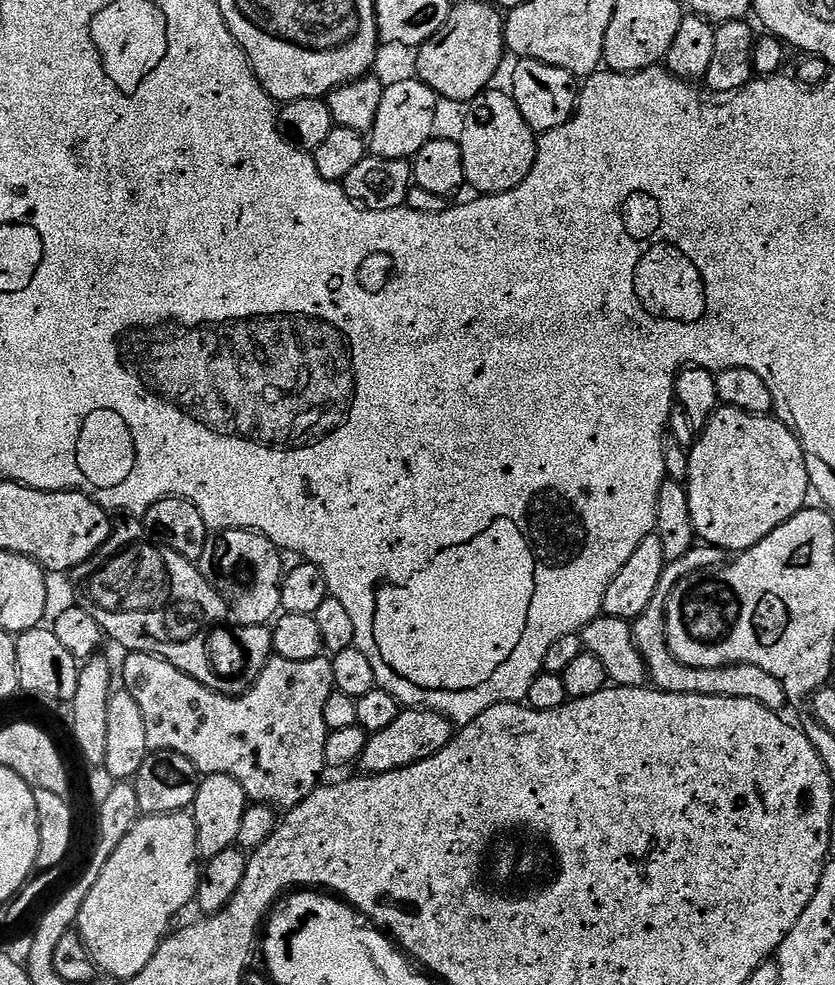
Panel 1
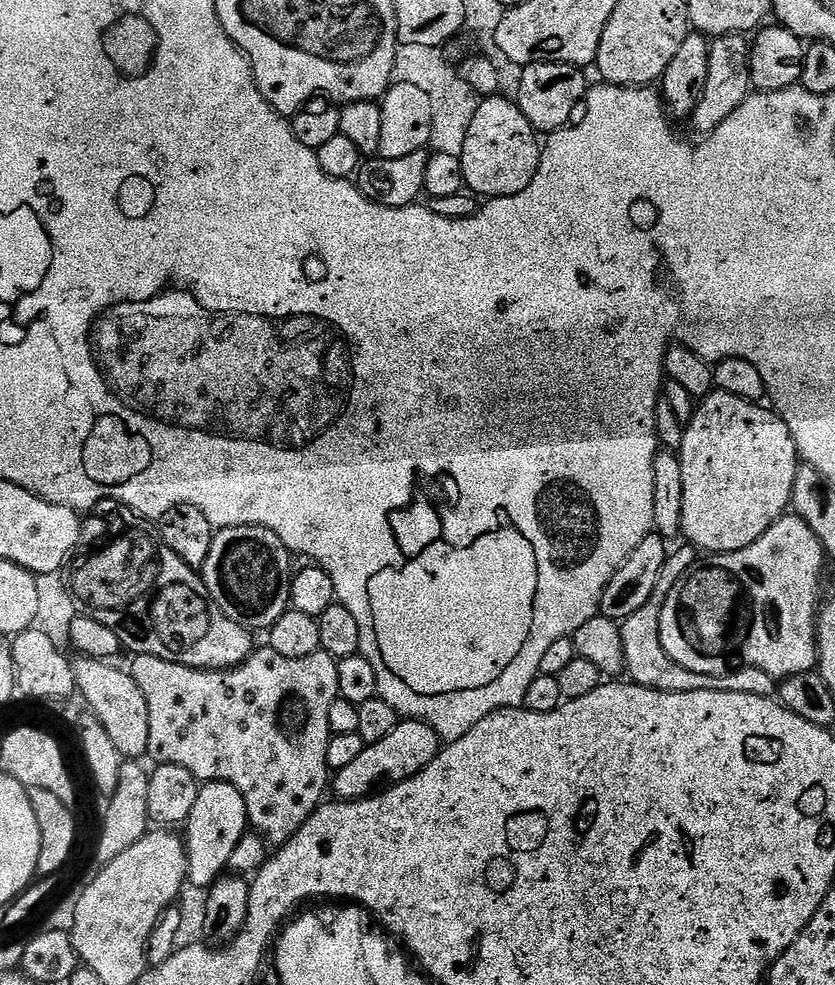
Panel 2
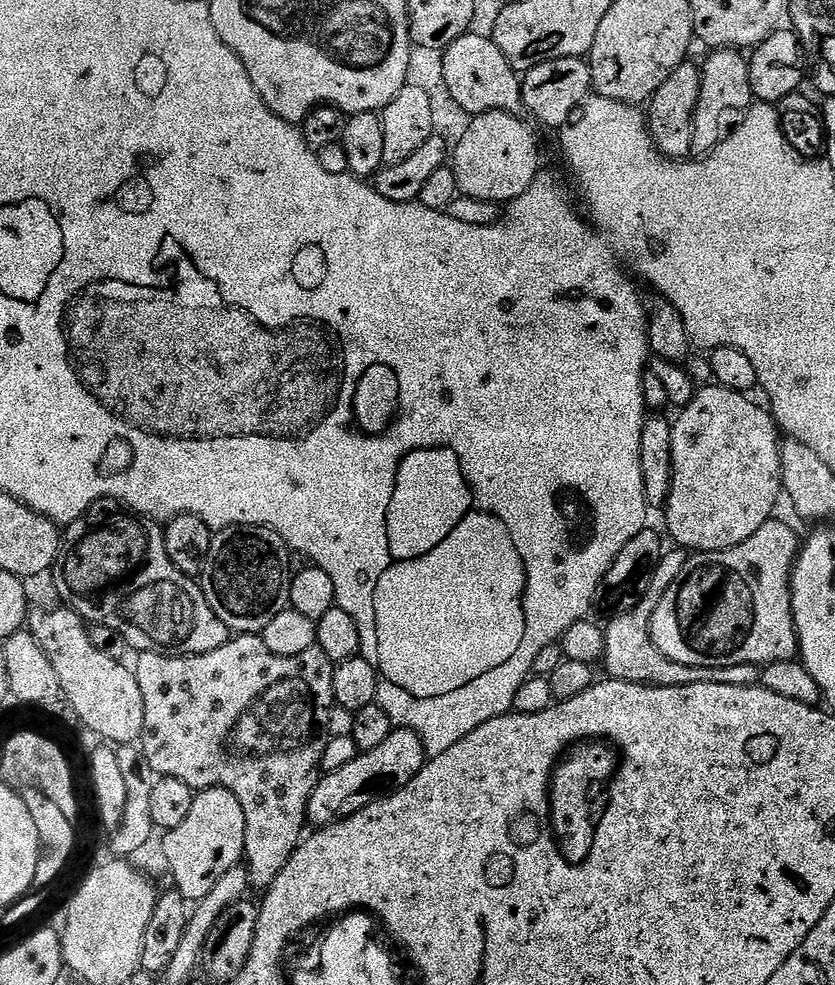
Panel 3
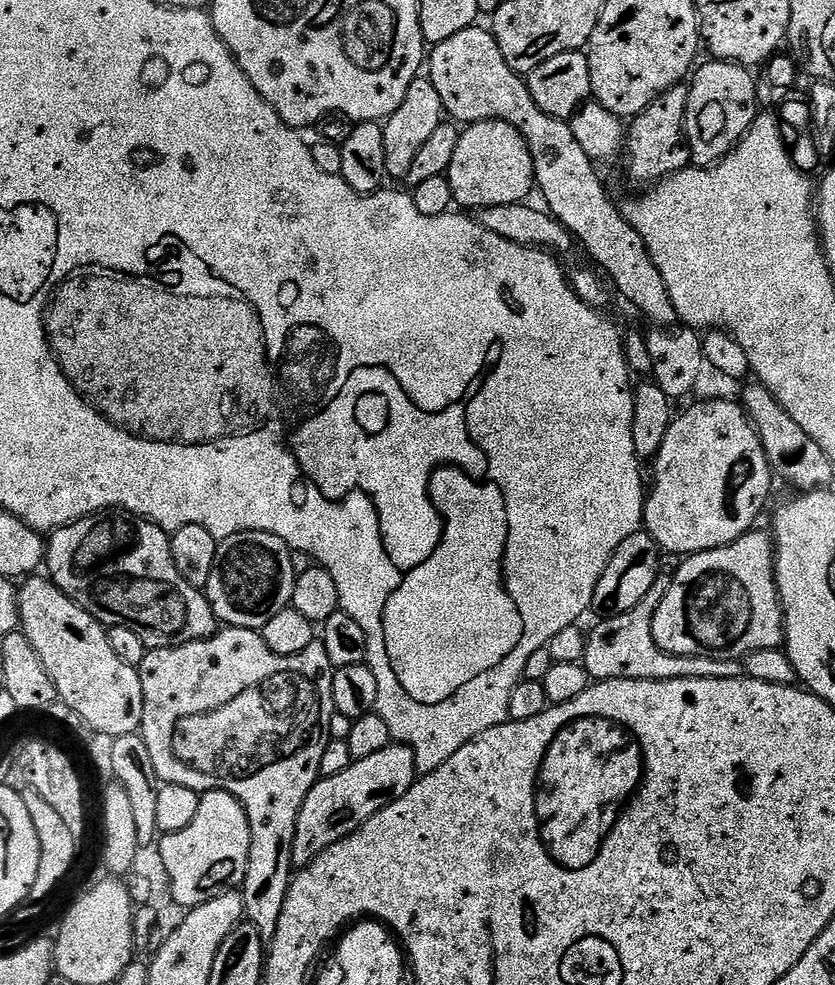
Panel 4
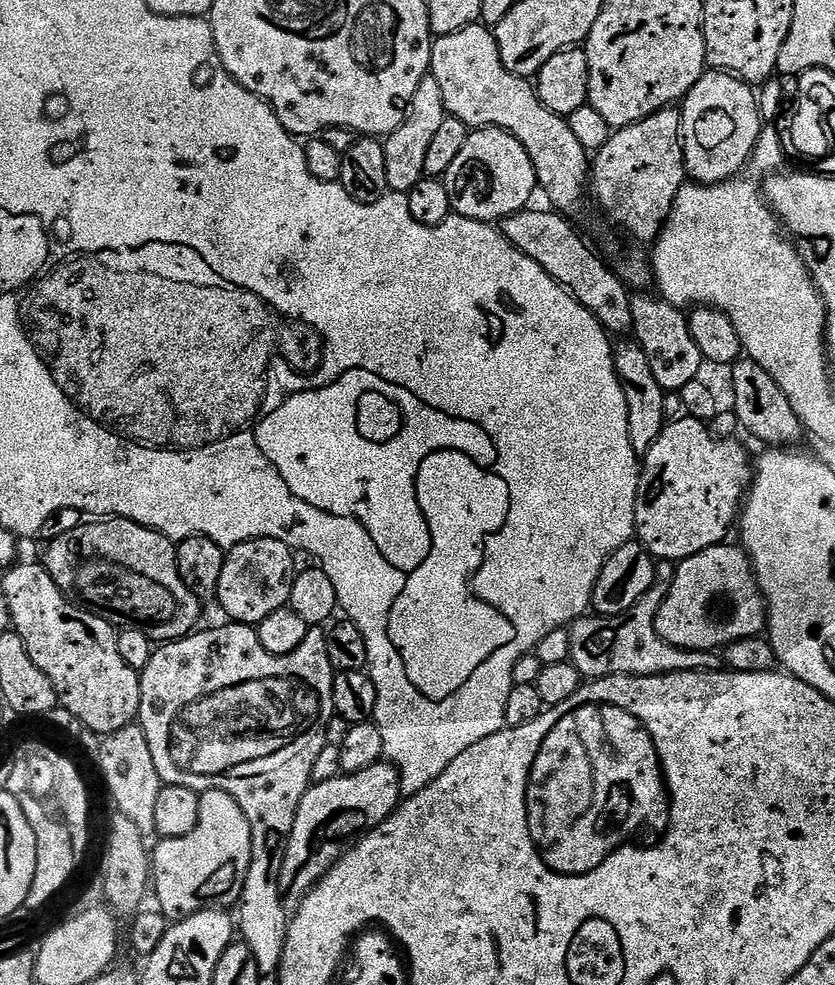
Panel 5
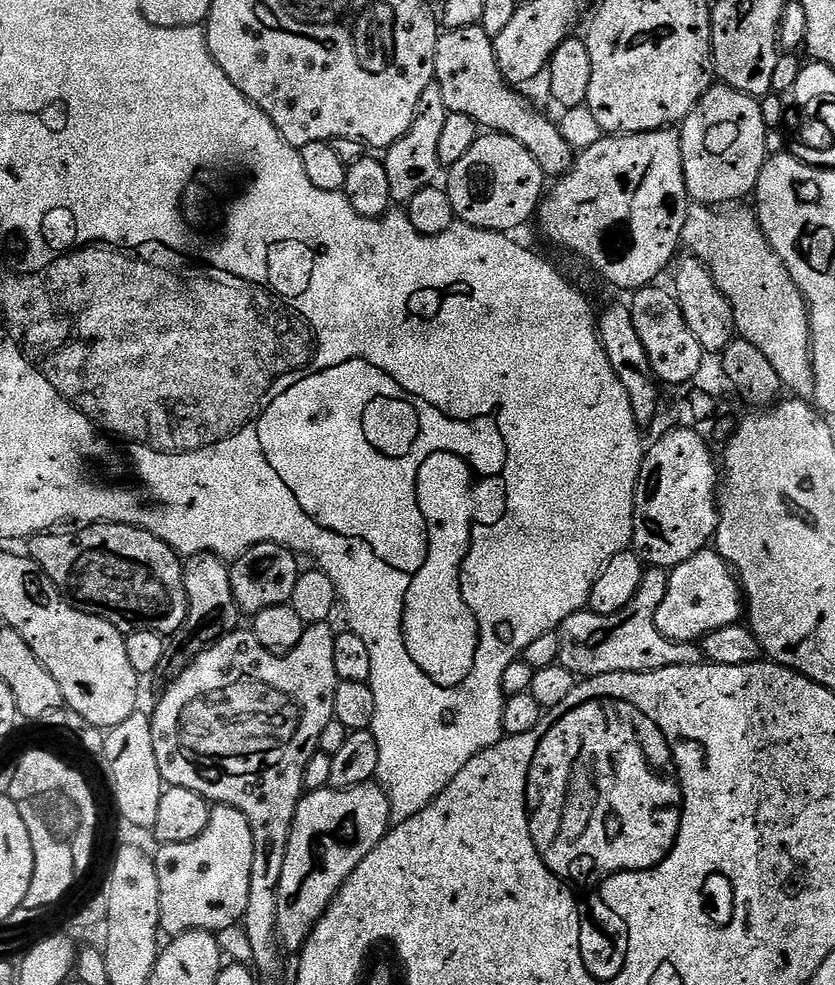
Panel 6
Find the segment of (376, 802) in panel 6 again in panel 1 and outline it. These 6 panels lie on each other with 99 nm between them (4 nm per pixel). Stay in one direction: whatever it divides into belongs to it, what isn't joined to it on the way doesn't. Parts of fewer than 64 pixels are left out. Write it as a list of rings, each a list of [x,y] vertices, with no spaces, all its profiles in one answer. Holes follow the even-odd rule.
[[[409,708],[401,711],[394,723],[386,726],[386,730],[369,735],[368,745],[358,761],[361,773],[377,776],[383,772],[393,772],[411,764],[422,762],[438,750],[448,745],[454,735],[454,725],[447,716],[440,712],[431,712],[429,708]]]

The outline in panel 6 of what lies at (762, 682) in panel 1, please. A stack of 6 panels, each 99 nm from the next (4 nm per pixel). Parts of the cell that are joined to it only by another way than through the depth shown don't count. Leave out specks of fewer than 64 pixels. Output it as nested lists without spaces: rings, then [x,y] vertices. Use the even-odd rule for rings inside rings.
[[[645,567],[644,577],[630,602],[618,610],[618,614],[606,614],[599,616],[590,610],[576,612],[566,622],[562,622],[558,629],[560,637],[559,663],[566,670],[575,672],[577,677],[587,678],[601,676],[602,674],[614,674],[615,672],[653,672],[662,670],[666,666],[694,666],[705,663],[704,655],[699,643],[685,642],[683,640],[671,640],[658,630],[656,615],[658,606],[662,606],[662,598],[666,598],[666,586],[668,585],[669,569]]]

